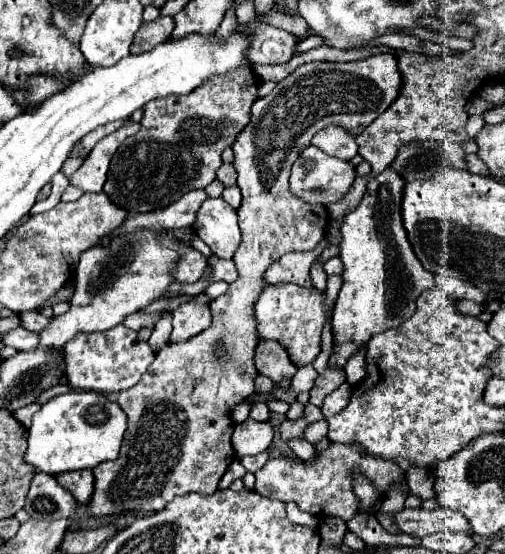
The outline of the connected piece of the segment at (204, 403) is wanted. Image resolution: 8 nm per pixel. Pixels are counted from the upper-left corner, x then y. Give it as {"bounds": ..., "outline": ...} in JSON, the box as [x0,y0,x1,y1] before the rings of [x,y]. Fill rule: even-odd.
{"bounds":[80,54,402,518],"outline":[[[378,54],[378,56],[366,58],[366,60],[348,62],[348,64],[336,64],[336,62],[310,62],[310,64],[304,64],[304,66],[300,66],[300,68],[296,68],[294,74],[290,74],[288,78],[284,78],[282,82],[278,82],[276,88],[274,88],[268,96],[258,98],[258,100],[254,102],[250,124],[242,130],[242,134],[236,138],[236,142],[234,142],[234,146],[232,146],[234,156],[236,156],[234,168],[236,168],[236,172],[238,172],[238,186],[240,186],[240,190],[242,190],[242,206],[240,206],[240,210],[238,210],[238,220],[240,220],[240,230],[242,230],[242,242],[240,242],[240,246],[238,246],[238,250],[236,250],[236,254],[234,254],[234,262],[236,262],[236,266],[238,266],[240,278],[230,284],[230,288],[228,288],[226,294],[222,294],[220,298],[212,300],[212,324],[210,324],[208,330],[204,330],[202,334],[196,334],[194,338],[190,338],[190,340],[186,340],[186,342],[180,342],[180,344],[168,342],[168,344],[156,354],[156,358],[154,358],[154,362],[150,364],[148,372],[142,376],[142,380],[140,380],[136,386],[132,386],[132,388],[128,388],[128,390],[122,390],[122,392],[116,392],[116,394],[108,394],[108,398],[110,398],[112,402],[118,402],[118,404],[122,406],[122,410],[126,412],[126,416],[128,416],[128,432],[126,432],[126,436],[124,436],[120,456],[118,456],[116,460],[112,460],[112,462],[102,462],[100,466],[94,468],[94,478],[96,478],[96,482],[94,482],[94,494],[92,494],[92,498],[90,498],[90,502],[88,502],[86,512],[84,512],[80,518],[106,518],[106,516],[134,516],[134,518],[138,518],[138,516],[144,516],[144,514],[160,512],[160,510],[162,510],[168,502],[172,502],[172,498],[176,498],[176,496],[184,496],[184,494],[192,494],[192,492],[210,496],[210,494],[216,492],[216,486],[218,486],[222,474],[228,470],[228,466],[230,466],[230,464],[234,462],[234,458],[236,458],[236,452],[234,452],[232,446],[230,446],[230,438],[232,438],[232,430],[234,430],[234,424],[232,424],[232,418],[230,418],[230,410],[232,410],[238,402],[246,400],[246,398],[254,392],[254,380],[256,380],[256,376],[258,376],[258,372],[256,372],[256,368],[254,368],[254,352],[256,352],[256,346],[258,346],[258,332],[256,332],[256,320],[254,320],[254,316],[252,316],[252,314],[254,314],[252,308],[254,308],[254,304],[256,304],[256,300],[258,300],[262,288],[266,286],[266,282],[262,280],[262,274],[264,274],[264,270],[266,270],[272,262],[276,262],[280,256],[284,256],[284,254],[288,254],[288,252],[292,252],[292,250],[314,250],[314,248],[318,246],[318,242],[324,238],[326,228],[328,228],[328,208],[326,208],[326,206],[310,206],[310,204],[306,204],[302,198],[296,198],[296,196],[288,190],[290,168],[292,168],[292,164],[296,162],[296,158],[300,156],[300,152],[310,146],[310,140],[312,140],[312,136],[314,136],[318,130],[322,130],[322,128],[326,128],[326,126],[340,126],[340,128],[344,128],[348,134],[358,136],[376,116],[380,116],[380,114],[398,98],[400,88],[402,88],[402,74],[400,74],[400,70],[398,70],[396,58],[394,58],[392,54]],[[220,338],[228,344],[228,346],[226,346],[228,352],[226,352],[224,358],[218,358],[218,356],[214,354],[214,346],[218,344]]]}

